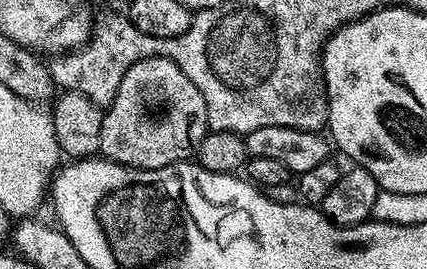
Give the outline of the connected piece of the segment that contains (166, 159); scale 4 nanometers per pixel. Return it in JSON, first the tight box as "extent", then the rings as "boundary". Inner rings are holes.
{"extent":[99,56,209,168],"boundary":[[[167,56],[145,58],[129,66],[113,102],[103,113],[99,151],[106,159],[130,168],[170,168],[173,164],[190,161],[198,153],[209,131],[208,122],[205,98],[201,98],[201,90],[185,78],[185,70]]]}

